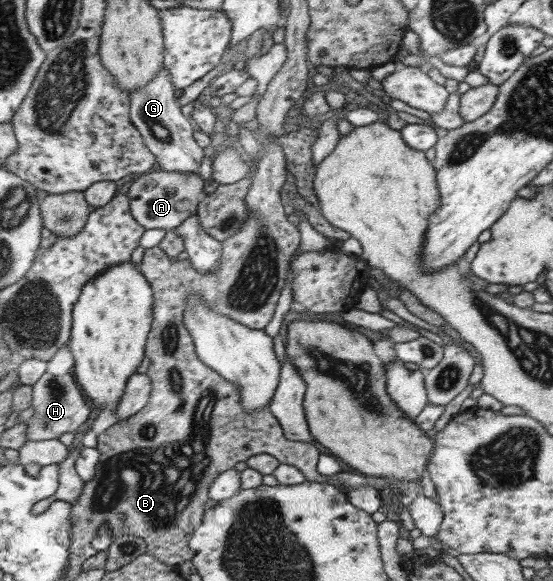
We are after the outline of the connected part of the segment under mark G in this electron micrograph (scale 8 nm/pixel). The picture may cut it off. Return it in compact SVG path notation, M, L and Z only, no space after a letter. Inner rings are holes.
M163 66L158 76L144 88L130 93L131 118L145 138L146 146L158 158L155 170L166 172L198 172L206 152L195 139L197 129L191 116L184 116L178 105L179 90L174 86L169 70Z

